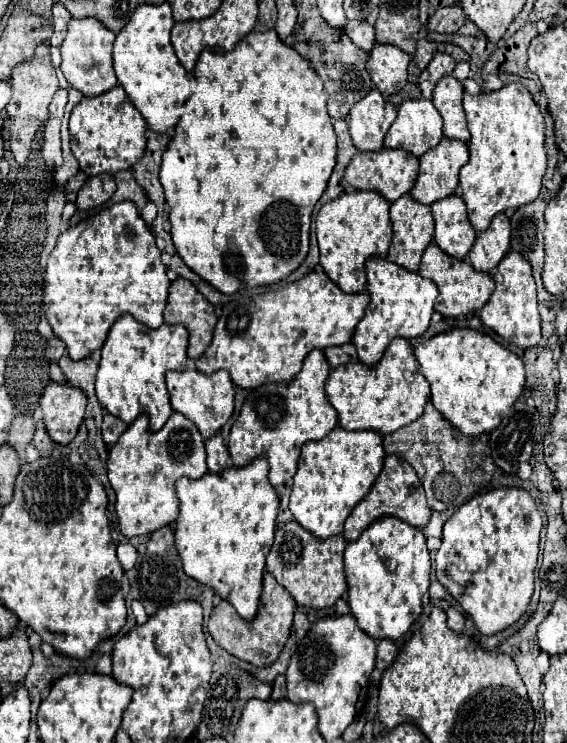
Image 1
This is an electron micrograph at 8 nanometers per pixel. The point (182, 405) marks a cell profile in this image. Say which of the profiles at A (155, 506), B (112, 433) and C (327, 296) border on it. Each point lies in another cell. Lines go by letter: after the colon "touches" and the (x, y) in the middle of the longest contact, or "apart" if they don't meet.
A: touches (192, 422)
B: apart
C: touches (215, 371)

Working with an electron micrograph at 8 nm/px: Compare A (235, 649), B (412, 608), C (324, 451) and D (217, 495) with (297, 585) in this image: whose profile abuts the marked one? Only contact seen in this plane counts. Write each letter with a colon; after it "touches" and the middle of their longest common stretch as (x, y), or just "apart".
A: touches (283, 587)
B: touches (344, 569)
C: touches (313, 533)
D: touches (270, 547)

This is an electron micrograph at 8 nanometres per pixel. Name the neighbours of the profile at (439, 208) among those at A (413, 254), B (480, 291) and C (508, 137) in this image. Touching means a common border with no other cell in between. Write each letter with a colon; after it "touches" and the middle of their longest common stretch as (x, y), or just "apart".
A: touches (434, 223)
B: touches (446, 253)
C: touches (466, 214)

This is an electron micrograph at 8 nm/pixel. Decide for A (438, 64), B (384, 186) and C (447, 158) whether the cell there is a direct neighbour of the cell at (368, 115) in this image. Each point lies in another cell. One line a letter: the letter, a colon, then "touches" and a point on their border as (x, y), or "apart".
A: apart
B: touches (370, 149)
C: apart

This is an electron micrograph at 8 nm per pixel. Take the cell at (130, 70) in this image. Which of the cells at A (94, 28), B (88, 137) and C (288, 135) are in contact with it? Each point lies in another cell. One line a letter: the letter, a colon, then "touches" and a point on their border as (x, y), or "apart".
A: touches (112, 60)
B: touches (134, 105)
C: touches (188, 97)

